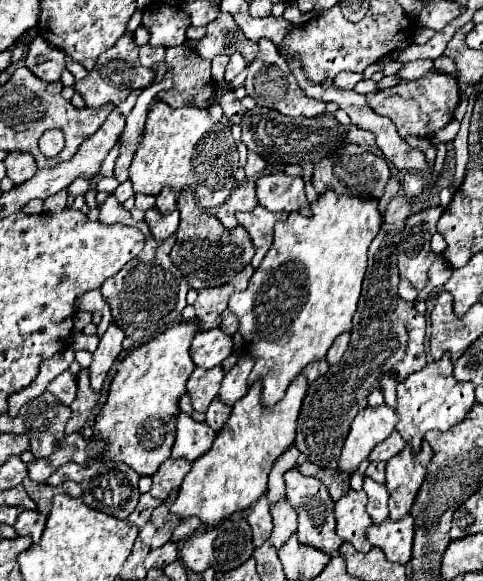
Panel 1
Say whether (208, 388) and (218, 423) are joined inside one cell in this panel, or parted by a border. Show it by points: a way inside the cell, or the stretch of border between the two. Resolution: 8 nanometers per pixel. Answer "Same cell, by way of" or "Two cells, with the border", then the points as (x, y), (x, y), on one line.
Two cells, with the border (205, 412), (208, 410), (210, 403), (214, 400), (214, 397), (218, 396)

